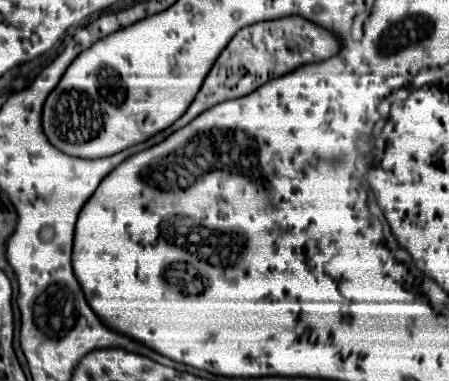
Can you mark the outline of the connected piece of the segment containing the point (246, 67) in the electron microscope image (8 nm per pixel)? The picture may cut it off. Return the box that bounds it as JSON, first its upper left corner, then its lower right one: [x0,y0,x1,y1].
[176,17,340,129]

